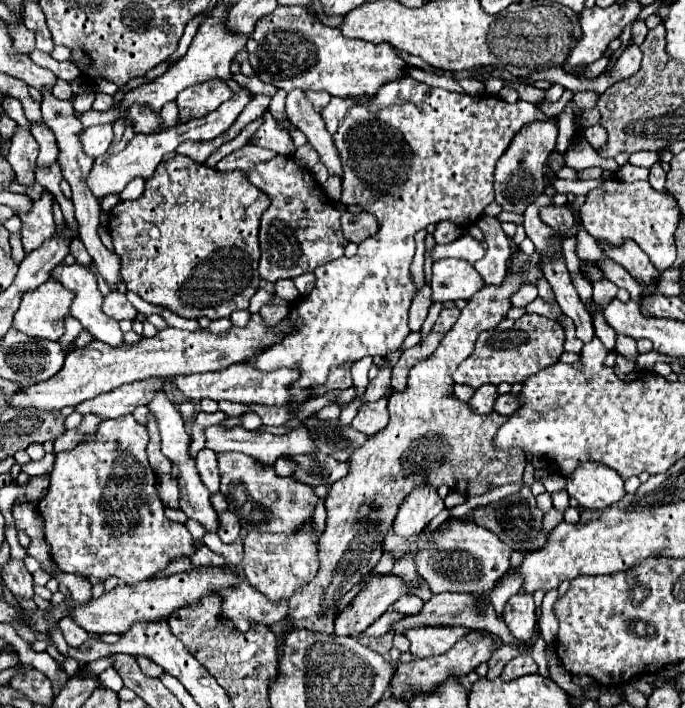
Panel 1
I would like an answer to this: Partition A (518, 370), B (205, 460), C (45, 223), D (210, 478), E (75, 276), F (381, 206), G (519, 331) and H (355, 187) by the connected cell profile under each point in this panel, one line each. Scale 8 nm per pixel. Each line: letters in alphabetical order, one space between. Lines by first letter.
A G
B D
C
E
F H

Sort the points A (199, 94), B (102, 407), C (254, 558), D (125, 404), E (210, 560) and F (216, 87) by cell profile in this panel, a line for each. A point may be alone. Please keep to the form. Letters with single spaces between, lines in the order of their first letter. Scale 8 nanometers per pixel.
A F
B D
C
E

